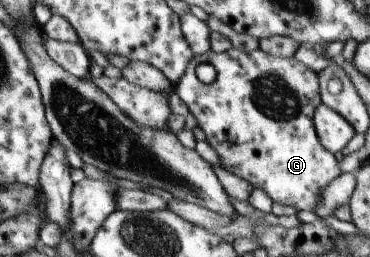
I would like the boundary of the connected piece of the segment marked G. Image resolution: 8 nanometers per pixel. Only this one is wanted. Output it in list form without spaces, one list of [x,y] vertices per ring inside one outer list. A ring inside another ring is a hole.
[[[232,47],[223,53],[210,50],[192,57],[173,91],[188,106],[196,126],[205,134],[206,142],[216,150],[220,166],[238,174],[254,189],[264,190],[269,202],[294,206],[298,211],[313,211],[324,188],[342,174],[339,162],[322,146],[314,128],[314,112],[321,103],[319,75],[294,57],[275,57],[260,49],[245,52]],[[203,63],[214,66],[216,78],[213,83],[204,84],[198,79],[195,70]]]

